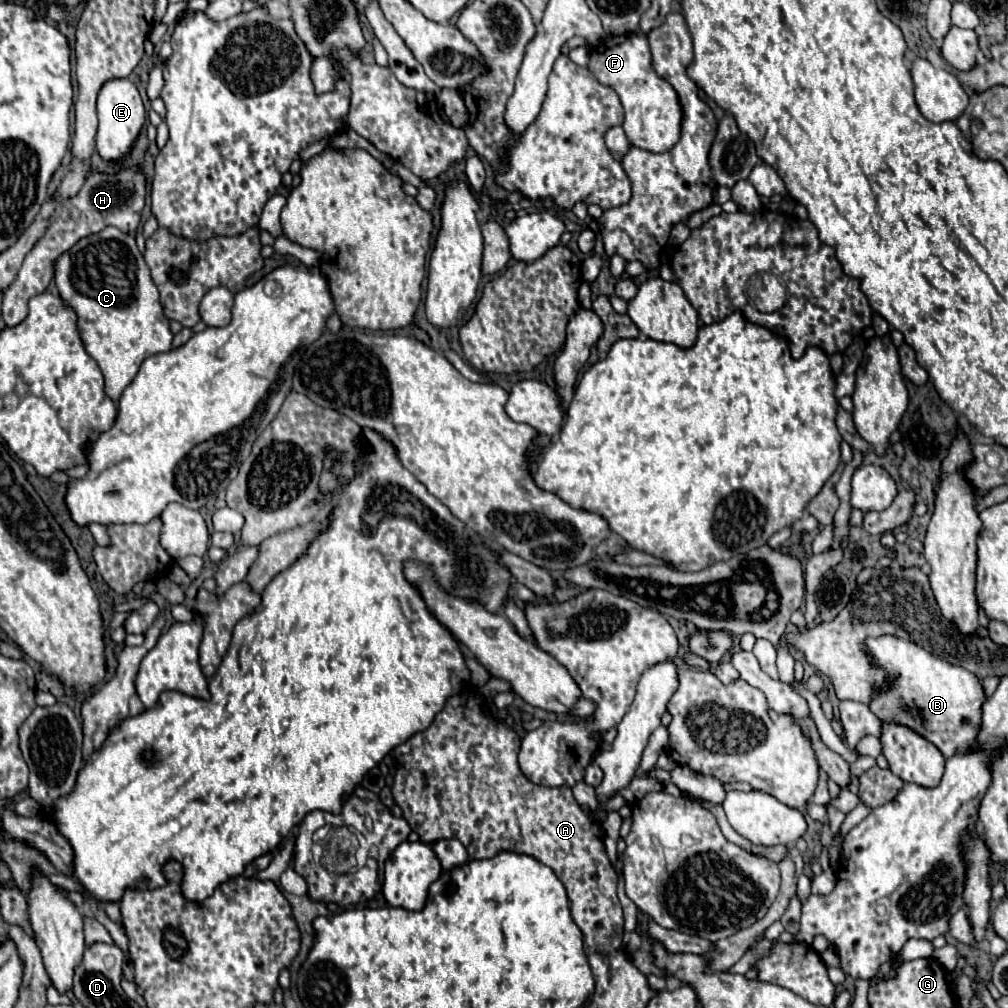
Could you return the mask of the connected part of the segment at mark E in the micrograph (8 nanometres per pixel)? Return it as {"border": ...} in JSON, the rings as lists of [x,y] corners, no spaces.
{"border":[[[113,78],[107,80],[97,96],[97,150],[103,160],[119,160],[129,152],[131,144],[139,136],[139,130],[145,122],[145,108],[135,84],[129,78]]]}

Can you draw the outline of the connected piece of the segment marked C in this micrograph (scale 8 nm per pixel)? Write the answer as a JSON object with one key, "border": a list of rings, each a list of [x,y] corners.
{"border":[[[107,226],[97,234],[91,234],[71,246],[59,260],[55,260],[55,286],[59,290],[61,300],[77,314],[77,328],[83,340],[87,354],[99,364],[105,376],[105,394],[119,402],[121,392],[131,384],[137,376],[139,366],[145,358],[169,352],[173,348],[173,334],[169,330],[169,320],[163,314],[159,304],[159,292],[149,276],[149,268],[137,250],[135,236],[121,232],[115,226]]]}

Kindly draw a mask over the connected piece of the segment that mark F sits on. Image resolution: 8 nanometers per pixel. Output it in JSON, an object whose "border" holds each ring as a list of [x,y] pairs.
{"border":[[[645,34],[607,36],[597,48],[591,50],[589,70],[601,84],[613,88],[621,98],[625,108],[623,130],[631,146],[649,152],[667,152],[679,140],[683,120],[679,96],[671,84],[667,84],[667,80],[655,74]]]}

